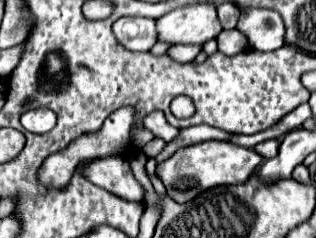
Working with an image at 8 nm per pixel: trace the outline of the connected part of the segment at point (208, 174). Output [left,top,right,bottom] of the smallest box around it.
[157,140,261,204]

